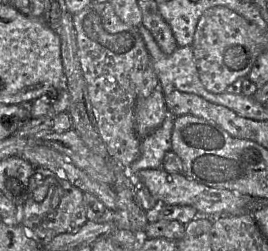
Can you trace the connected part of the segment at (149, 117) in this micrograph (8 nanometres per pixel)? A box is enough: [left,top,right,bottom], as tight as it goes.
[134,89,168,139]

